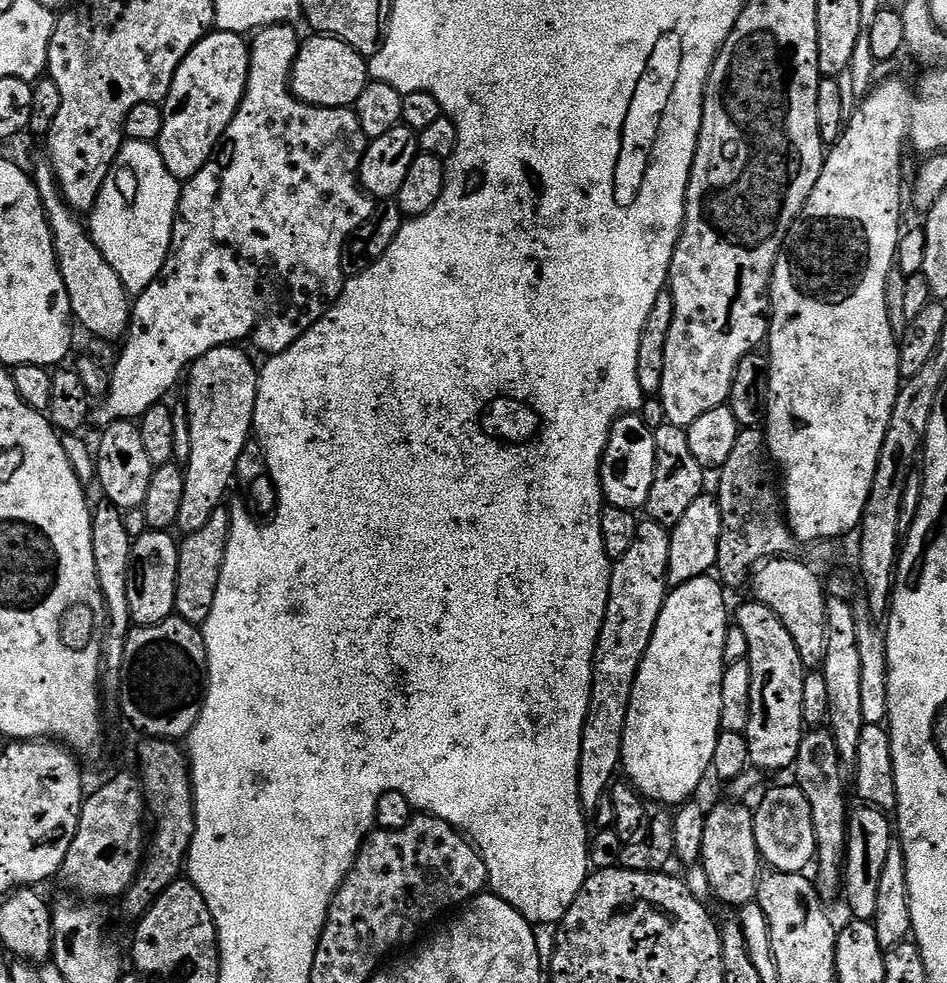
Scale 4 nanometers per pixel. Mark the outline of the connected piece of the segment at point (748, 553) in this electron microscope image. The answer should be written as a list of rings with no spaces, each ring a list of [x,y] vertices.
[[[745,428],[738,434],[738,442],[734,442],[734,450],[730,450],[730,458],[719,469],[722,534],[715,571],[725,589],[740,588],[743,584],[745,587],[750,580],[749,573],[757,566],[791,553],[788,551],[794,545],[794,537],[788,527],[786,504],[778,480],[772,477],[771,467],[765,433],[760,428]]]

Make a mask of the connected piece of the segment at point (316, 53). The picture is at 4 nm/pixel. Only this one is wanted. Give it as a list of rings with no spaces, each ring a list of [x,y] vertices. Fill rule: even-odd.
[[[316,34],[311,38],[313,40],[305,39],[301,43],[296,63],[292,65],[290,87],[293,96],[318,108],[352,108],[370,83],[368,60],[335,36]]]

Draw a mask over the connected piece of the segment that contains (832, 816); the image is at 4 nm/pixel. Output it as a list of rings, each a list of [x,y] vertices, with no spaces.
[[[814,728],[805,733],[792,768],[792,774],[796,776],[795,785],[810,802],[815,826],[816,867],[818,866],[818,878],[814,883],[817,891],[824,896],[831,892],[832,884],[837,885],[841,881],[841,868],[845,865],[847,853],[848,809],[846,810],[846,798],[840,780],[842,765],[836,757],[831,733],[824,728]]]

